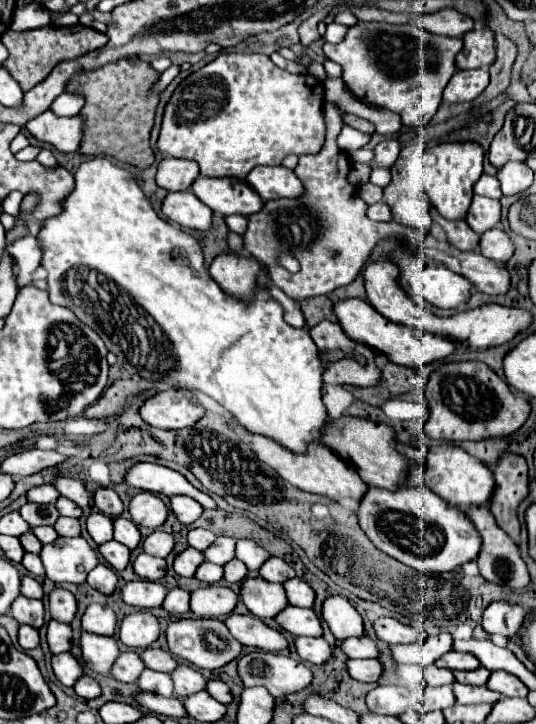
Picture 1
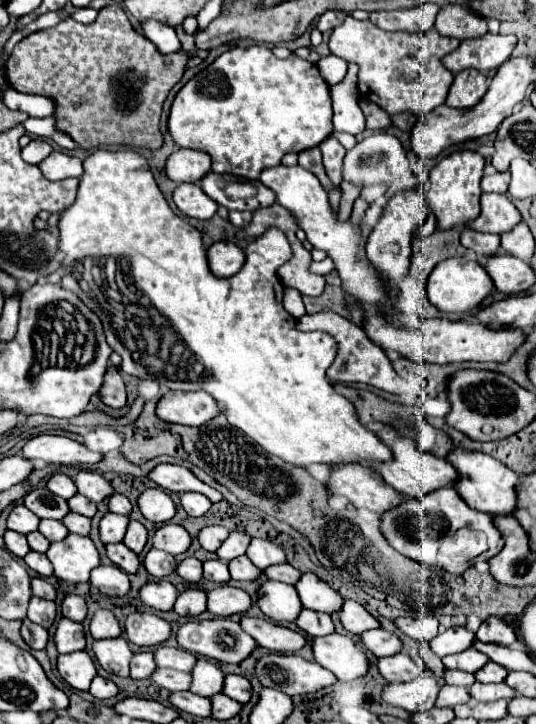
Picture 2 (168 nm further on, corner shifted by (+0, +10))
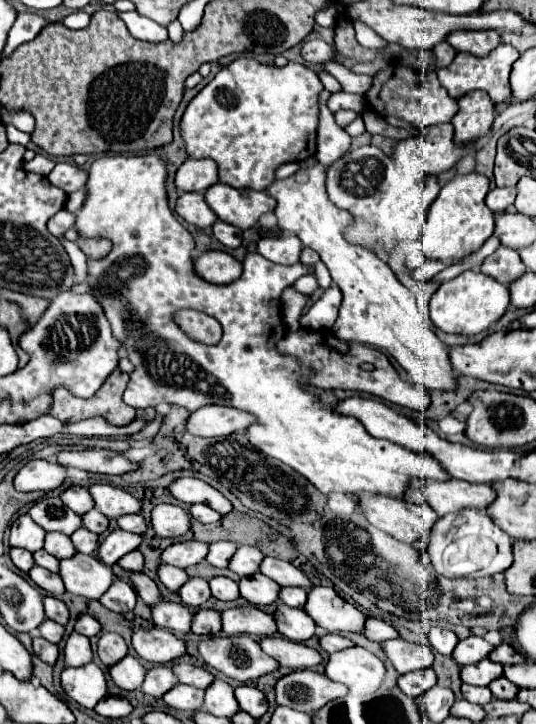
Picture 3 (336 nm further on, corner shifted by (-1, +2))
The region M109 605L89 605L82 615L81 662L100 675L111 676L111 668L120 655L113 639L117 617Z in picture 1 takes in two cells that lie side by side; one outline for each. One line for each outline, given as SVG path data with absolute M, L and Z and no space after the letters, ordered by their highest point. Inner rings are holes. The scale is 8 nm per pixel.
M97 603L89 605L81 618L83 630L93 635L113 637L117 628L117 617L114 612L109 605Z
M86 630L81 635L81 662L100 675L111 676L111 668L120 655L115 639L93 635Z

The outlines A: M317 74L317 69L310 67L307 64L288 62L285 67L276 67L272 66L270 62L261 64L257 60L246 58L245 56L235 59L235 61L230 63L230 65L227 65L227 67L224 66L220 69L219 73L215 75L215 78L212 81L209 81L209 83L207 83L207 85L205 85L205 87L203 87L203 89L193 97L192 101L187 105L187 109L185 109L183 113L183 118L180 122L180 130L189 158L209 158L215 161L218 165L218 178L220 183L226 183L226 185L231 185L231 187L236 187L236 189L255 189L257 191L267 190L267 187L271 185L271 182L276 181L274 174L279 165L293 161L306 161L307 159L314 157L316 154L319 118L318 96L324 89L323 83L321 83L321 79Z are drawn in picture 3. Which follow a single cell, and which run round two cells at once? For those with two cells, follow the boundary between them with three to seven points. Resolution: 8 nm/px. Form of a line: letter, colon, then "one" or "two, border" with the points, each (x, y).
A: one

